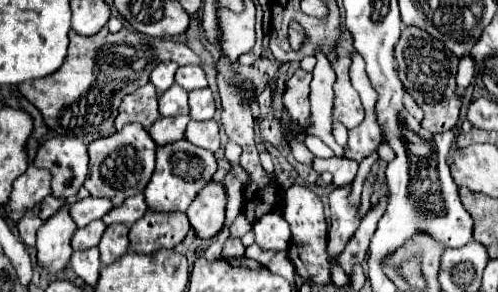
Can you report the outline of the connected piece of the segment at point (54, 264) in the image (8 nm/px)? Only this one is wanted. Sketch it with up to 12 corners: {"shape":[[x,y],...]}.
{"shape":[[77,195],[37,231],[37,259],[59,273],[71,257],[77,231],[69,207]]}

